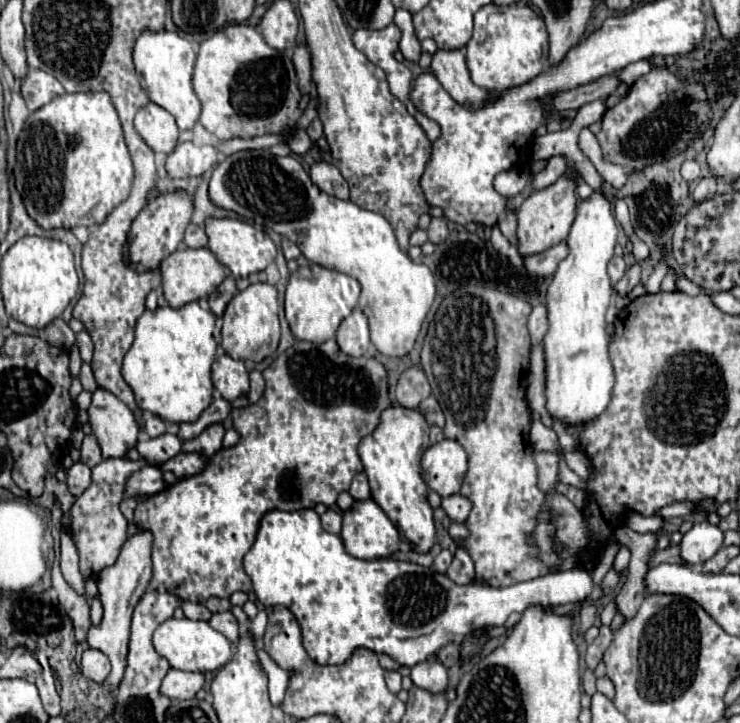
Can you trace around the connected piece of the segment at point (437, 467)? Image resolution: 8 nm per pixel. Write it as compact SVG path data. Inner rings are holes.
M443 439L423 453L421 467L425 483L441 497L449 497L461 489L467 471L467 453L457 441Z

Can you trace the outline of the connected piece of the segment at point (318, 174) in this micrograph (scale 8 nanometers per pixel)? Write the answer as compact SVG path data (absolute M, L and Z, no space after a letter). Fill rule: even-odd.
M317 161L317 163L311 165L309 175L311 175L311 181L313 181L321 191L325 191L327 195L333 195L333 197L337 197L337 199L349 199L347 181L343 179L341 171L339 171L333 163Z

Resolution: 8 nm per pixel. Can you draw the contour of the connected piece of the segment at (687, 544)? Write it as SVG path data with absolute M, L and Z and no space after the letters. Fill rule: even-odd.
M709 521L695 523L681 541L681 557L689 565L699 565L711 559L723 547L723 531Z

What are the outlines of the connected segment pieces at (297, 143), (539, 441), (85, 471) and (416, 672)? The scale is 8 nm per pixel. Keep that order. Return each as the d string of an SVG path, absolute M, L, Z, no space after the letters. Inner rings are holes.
M297 129L297 131L293 131L293 135L291 135L291 139L289 139L287 145L291 147L293 153L299 153L299 155L303 157L307 151L311 151L313 141L311 141L309 135L305 133L305 129Z
M533 421L529 437L531 437L531 443L533 443L535 451L561 453L561 445L559 445L557 433L551 427L545 427L541 421Z
M75 463L67 471L67 487L69 487L69 493L75 495L75 497L79 497L89 485L91 485L91 469L85 467L85 463Z
M429 655L429 659L417 663L411 669L411 679L413 679L413 685L429 693L443 693L447 689L449 675L443 663L437 659L437 655Z

